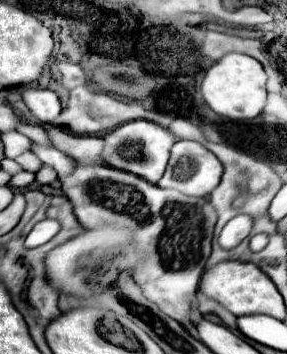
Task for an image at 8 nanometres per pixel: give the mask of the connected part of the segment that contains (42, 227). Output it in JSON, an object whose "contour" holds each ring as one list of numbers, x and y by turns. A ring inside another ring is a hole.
{"contour":[[43,219,43,221,39,221,31,229,31,233,27,235,25,247,33,249,33,247,39,247,39,245,45,245,47,241,51,241,59,233,59,229,61,229,61,225,55,219]]}

